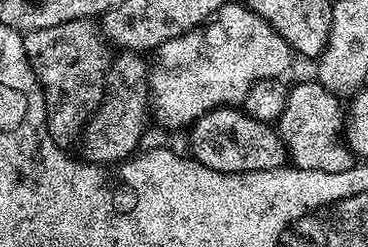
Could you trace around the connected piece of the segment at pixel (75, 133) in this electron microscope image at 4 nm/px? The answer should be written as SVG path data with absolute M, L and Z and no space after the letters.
M89 19L58 23L56 27L43 27L39 31L24 34L24 39L29 66L45 93L45 122L51 139L56 145L69 147L72 141L74 144L85 132L85 124L105 98L105 76L109 73L111 60L110 46L103 40L98 26Z

